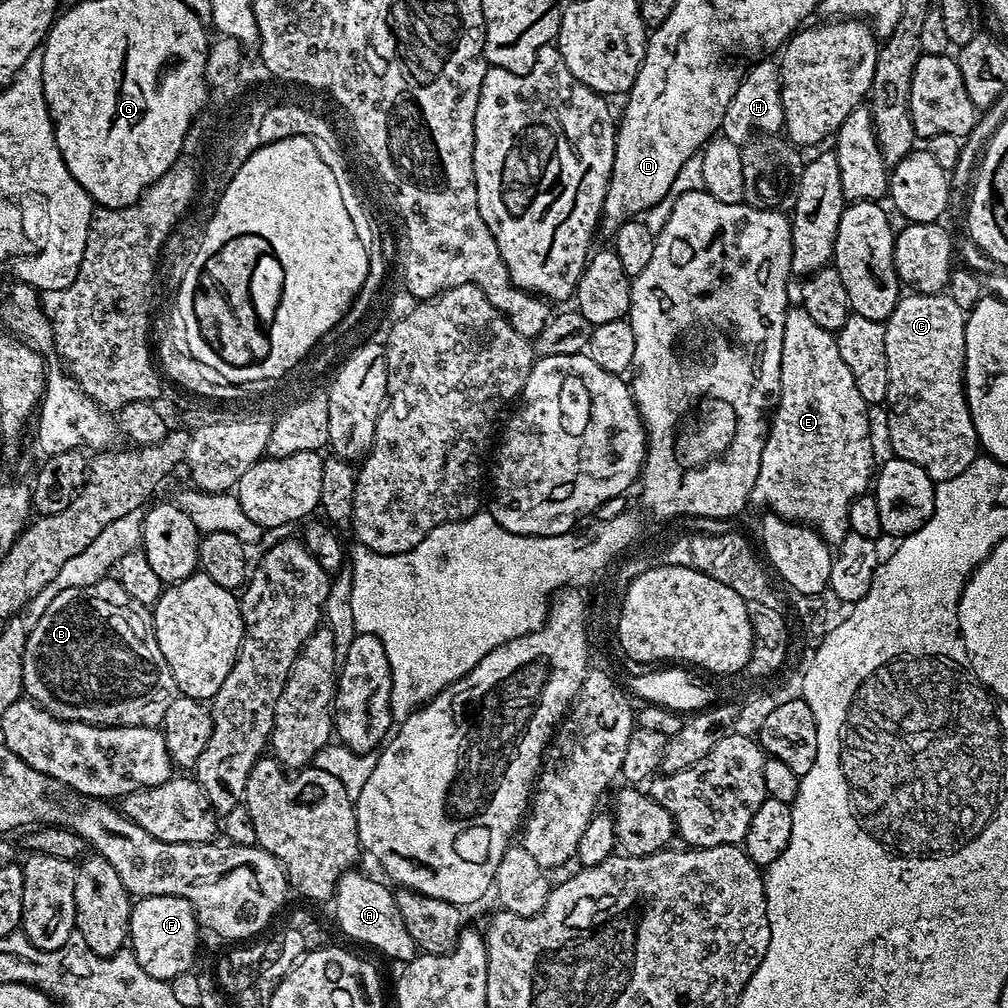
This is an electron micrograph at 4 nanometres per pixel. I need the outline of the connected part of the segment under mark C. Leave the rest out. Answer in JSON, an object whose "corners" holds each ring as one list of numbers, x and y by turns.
{"corners":[[904,294,884,329,890,374,888,440,893,453,922,466,934,482,962,474,978,455,974,422,964,397,965,312,946,294]]}

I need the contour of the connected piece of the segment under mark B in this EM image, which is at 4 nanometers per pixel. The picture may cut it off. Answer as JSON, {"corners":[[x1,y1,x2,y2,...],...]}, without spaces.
{"corners":[[105,578,85,588,62,590,62,594,58,594,54,598,54,602,50,602,50,606,46,606,43,614,35,617,33,624,36,625,33,628,31,625,24,642,24,661,22,662,22,674,19,677,24,683,25,690,28,691,25,692,27,699,35,700,41,708,49,710,55,709,55,704,65,704,68,708,55,709,54,712,60,720,77,720,83,724,97,724,103,728,129,728,130,726,155,728,163,725,166,709,178,695,174,674,170,674,170,666,166,662,166,658,162,658,162,650,158,650,158,638,156,637,156,628,152,625,152,612,149,605,134,602,134,598,130,598,130,594,126,594,126,590,122,590,122,586,115,578]]}

